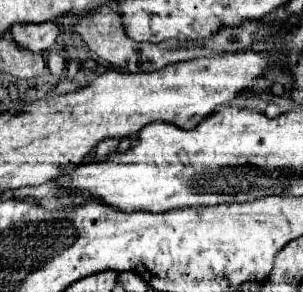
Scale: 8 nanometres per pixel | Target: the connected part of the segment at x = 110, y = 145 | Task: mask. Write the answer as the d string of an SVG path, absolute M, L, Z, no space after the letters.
M126 137L121 140L109 138L102 140L95 149L96 158L108 158L108 156L114 151L126 151L131 144L131 138Z

